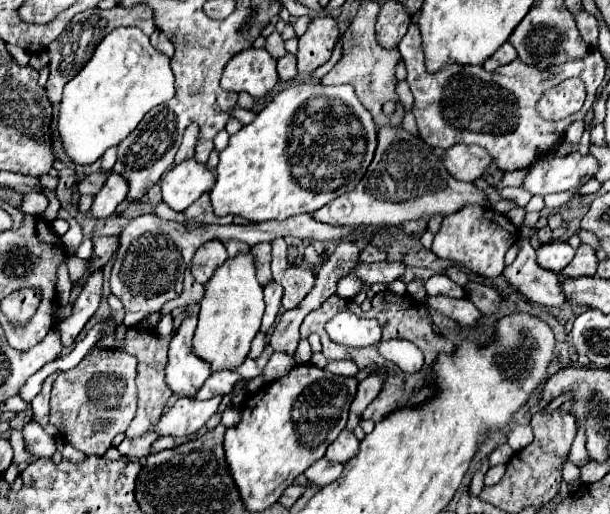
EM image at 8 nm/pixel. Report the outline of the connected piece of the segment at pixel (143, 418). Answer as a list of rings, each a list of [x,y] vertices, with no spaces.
[[[128,329],[124,351],[128,351],[130,355],[134,355],[138,359],[138,375],[136,375],[138,411],[136,411],[136,417],[132,419],[128,431],[126,431],[128,439],[136,439],[136,437],[142,437],[144,433],[148,433],[160,421],[160,417],[164,413],[164,407],[166,407],[168,399],[172,397],[172,389],[166,385],[166,379],[164,379],[164,369],[166,369],[166,363],[168,363],[166,361],[168,343],[170,343],[170,337],[156,339],[154,333],[146,333],[146,331],[138,331],[138,329]]]

